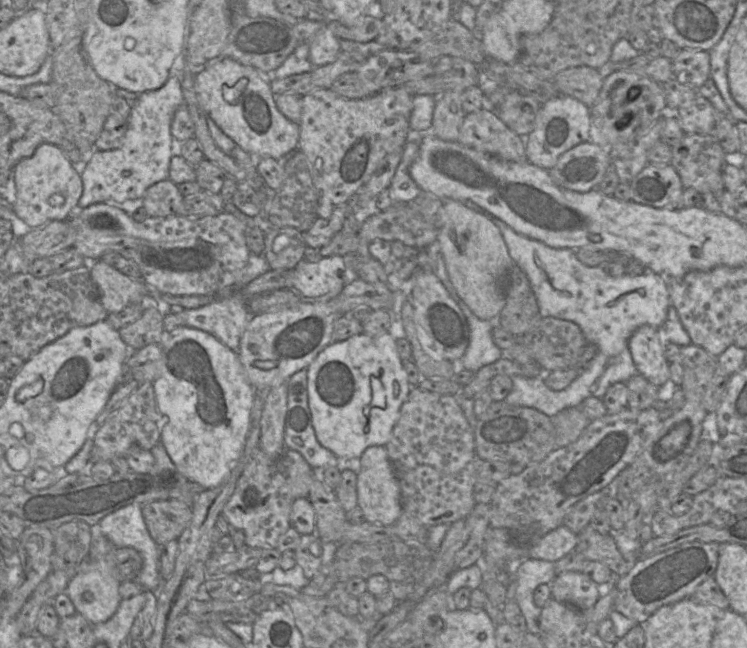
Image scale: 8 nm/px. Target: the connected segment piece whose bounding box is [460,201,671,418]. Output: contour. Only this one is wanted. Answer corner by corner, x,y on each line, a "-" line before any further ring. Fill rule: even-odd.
460,201
468,208
490,218
499,228
514,263
526,274
538,302
541,317
554,317
577,324
588,343
598,348
593,363
584,369
564,390
553,391
544,381
544,374
534,378
512,376
512,390
504,399
509,406
538,410
552,418
566,408
579,407
590,397
602,399
610,386
626,383
637,373
629,340
643,325
660,328
671,306
666,279
648,271
642,275
608,275
600,266
582,264
574,250
556,249
517,233
502,220
492,216
473,202

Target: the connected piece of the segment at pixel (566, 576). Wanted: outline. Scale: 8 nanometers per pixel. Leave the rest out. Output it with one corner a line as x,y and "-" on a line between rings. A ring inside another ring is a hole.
580,571
562,572
549,584
552,598
573,604
582,611
591,609
600,597
599,585

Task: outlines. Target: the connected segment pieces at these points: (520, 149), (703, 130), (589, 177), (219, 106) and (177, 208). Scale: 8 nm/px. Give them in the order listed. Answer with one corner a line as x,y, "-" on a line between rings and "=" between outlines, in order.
485,107
465,115
458,141
506,161
526,160
522,138
503,123
495,110
=
697,95
689,104
679,108
678,118
685,134
708,134
725,118
706,98
=
587,141
563,153
548,172
557,186
586,193
598,188
610,165
609,153
=
223,58
198,73
196,95
206,116
246,153
286,161
298,150
299,125
278,110
269,83
257,69
=
168,178
151,185
142,199
149,217
168,217
180,215
184,197
178,185

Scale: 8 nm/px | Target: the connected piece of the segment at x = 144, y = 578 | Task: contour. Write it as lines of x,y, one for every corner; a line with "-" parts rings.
131,504
108,514
100,522
99,526
102,534
116,548
130,547
138,551
142,557
143,564
136,581
146,590
153,591
159,585
161,579
161,547
155,543
150,536
144,517
142,514
143,506

